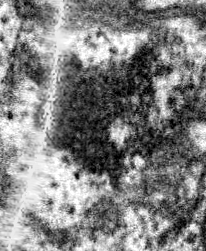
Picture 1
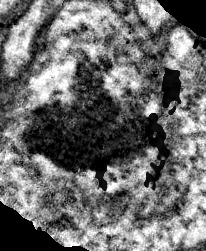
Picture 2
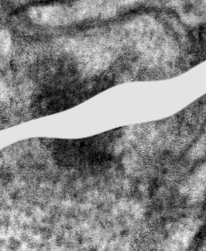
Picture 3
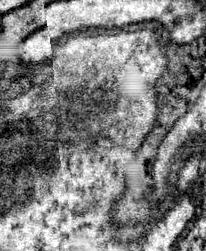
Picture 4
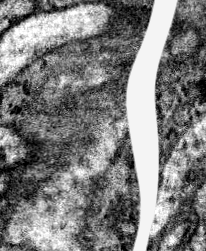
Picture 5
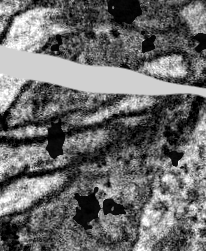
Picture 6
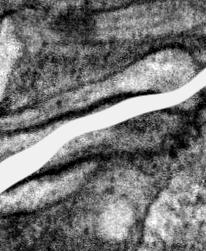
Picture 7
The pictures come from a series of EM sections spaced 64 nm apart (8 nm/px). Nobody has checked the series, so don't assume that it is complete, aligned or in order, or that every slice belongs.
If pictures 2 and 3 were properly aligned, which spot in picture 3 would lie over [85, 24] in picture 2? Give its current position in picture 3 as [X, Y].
[164, 42]

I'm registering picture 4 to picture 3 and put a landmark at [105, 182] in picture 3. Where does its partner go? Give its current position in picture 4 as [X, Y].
[101, 161]

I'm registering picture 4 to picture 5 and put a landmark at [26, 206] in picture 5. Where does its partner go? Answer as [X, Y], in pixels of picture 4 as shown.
[42, 215]

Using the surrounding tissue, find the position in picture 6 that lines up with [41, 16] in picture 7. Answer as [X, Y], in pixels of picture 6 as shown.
[48, 12]

